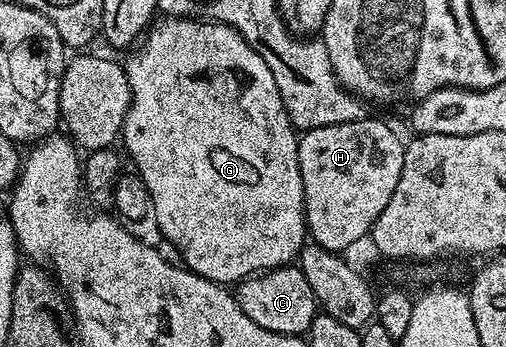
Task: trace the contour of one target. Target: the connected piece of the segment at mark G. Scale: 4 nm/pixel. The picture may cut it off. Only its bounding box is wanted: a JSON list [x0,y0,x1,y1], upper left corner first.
[122,17,309,284]

